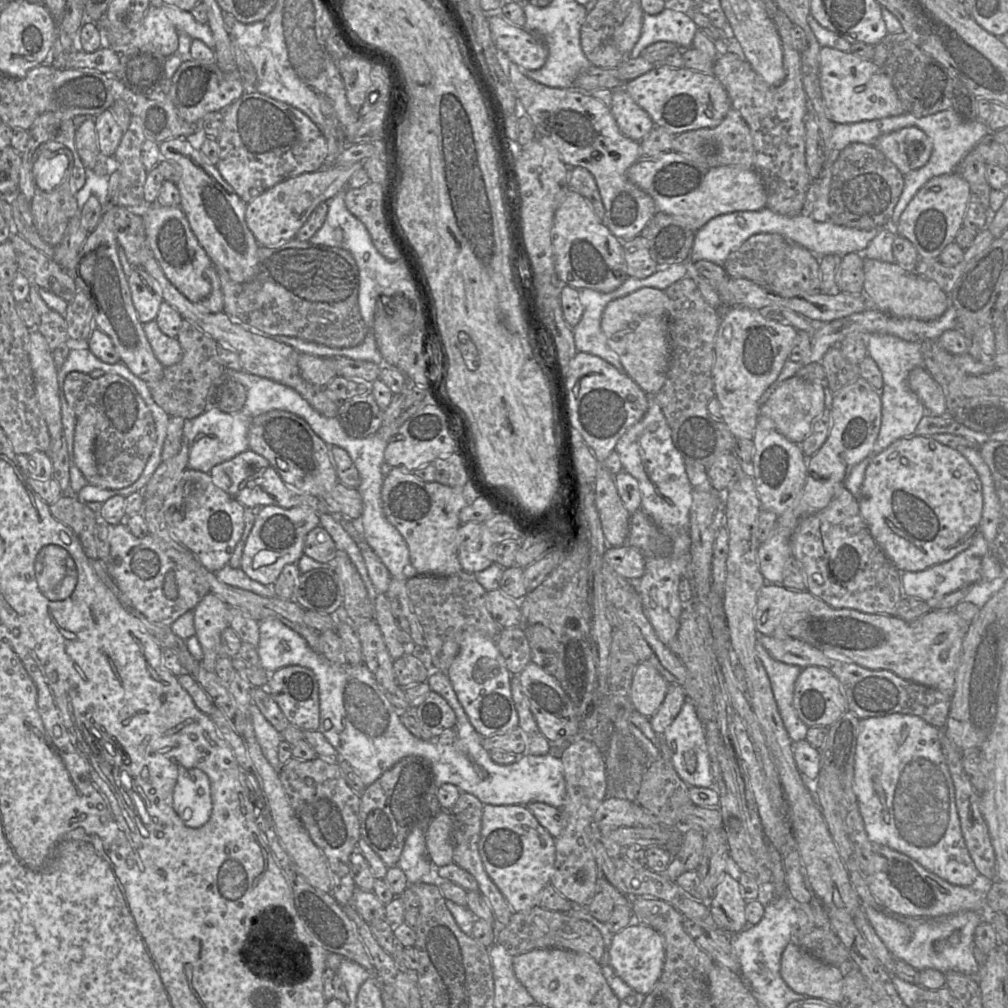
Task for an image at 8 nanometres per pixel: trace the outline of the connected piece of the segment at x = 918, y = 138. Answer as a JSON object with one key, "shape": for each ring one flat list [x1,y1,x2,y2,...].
{"shape":[[905,127,885,133,873,144,903,174,923,167,930,159,933,143,917,127]]}

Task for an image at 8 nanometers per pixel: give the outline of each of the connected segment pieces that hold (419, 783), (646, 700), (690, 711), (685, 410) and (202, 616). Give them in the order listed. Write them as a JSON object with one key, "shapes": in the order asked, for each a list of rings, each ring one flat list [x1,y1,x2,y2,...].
{"shapes":[[[406,757,367,786,360,795,360,838,381,858,386,867,397,867,405,840,421,823,442,811,430,766,422,759]],[[639,664,634,672,629,698,635,710,646,717,656,713,665,699,669,683,650,664]],[[685,701,674,721,659,735,659,743,665,759,669,759,675,771,688,786,700,788,715,787,711,771,706,734,703,723,698,718,695,704]],[[684,277,665,290,643,287,616,298,607,304,601,317,608,347,618,354,626,374,648,397,655,397,670,427,672,442,684,462,697,463,706,469,717,457,730,453,736,439,721,419,713,418,708,412,708,403,715,397,712,369,720,321,717,310,705,301,691,277]],[[208,593,194,608,195,636,199,640,203,659,201,666,214,673,222,632,229,627,230,607,217,595]]]}

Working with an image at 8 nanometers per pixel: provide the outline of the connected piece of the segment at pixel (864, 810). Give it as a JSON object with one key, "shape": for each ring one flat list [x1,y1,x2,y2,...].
{"shape":[[895,713,860,719,853,790,866,833,875,846,888,846,917,861,950,884,971,886,979,873,965,845,955,805,955,790,941,746,941,729,916,715]]}

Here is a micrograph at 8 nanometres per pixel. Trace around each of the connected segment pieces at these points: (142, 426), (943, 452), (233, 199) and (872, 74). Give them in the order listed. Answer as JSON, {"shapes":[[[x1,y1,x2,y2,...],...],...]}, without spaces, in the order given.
{"shapes":[[[78,371,70,372,63,382,64,397,70,408,77,414,91,413,94,417,93,448,94,458,91,468,93,473,89,484,103,489,121,489,135,483,147,464,156,444,156,426,150,409,131,382,120,375,104,373,93,378]],[[926,435,898,439,873,457,857,500,871,535,901,572,927,569,967,549,979,531,983,511,982,483,974,467,957,449]],[[175,138,159,143,163,159,175,161,181,168,181,178,176,183,179,190,180,208,201,247,215,267,223,267,236,283,252,280,258,271,260,245,245,221,247,204,223,179,205,155,194,148,185,138]],[[830,47,819,51,819,80,828,118,835,124,881,119,905,113,889,77,872,61]]]}

